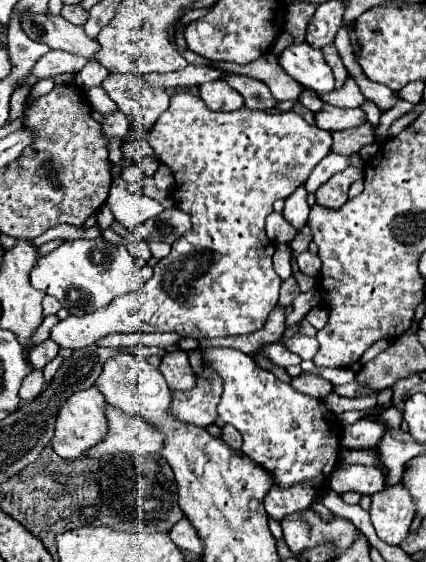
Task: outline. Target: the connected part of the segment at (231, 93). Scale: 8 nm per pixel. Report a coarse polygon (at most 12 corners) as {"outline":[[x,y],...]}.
{"outline":[[224,80],[202,84],[210,110],[238,110],[242,96]]}

